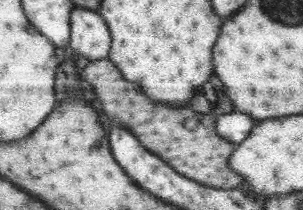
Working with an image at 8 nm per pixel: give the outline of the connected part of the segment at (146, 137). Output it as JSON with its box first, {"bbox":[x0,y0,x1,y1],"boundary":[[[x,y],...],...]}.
{"bbox":[79,58,245,189],"boundary":[[[108,58],[93,60],[79,75],[91,83],[97,97],[101,100],[103,111],[115,121],[119,121],[125,129],[129,129],[141,145],[150,152],[157,154],[171,168],[182,176],[193,179],[201,184],[221,188],[235,189],[243,184],[245,178],[229,168],[229,157],[236,147],[215,132],[215,117],[203,115],[201,125],[193,130],[183,127],[183,121],[189,117],[189,109],[171,107],[147,97],[138,83],[127,81],[121,70]]]}

